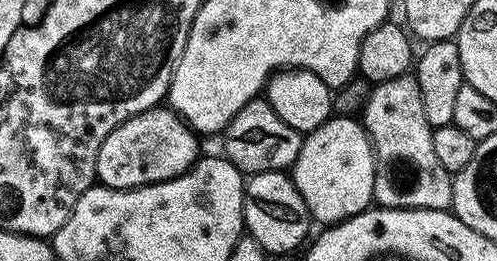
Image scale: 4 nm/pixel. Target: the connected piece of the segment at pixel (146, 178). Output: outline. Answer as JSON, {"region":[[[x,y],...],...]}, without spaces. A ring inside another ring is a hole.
{"region":[[[164,105],[154,107],[105,137],[96,162],[96,178],[115,191],[137,191],[139,187],[169,183],[191,171],[200,161],[199,141],[199,136],[176,112]]]}

